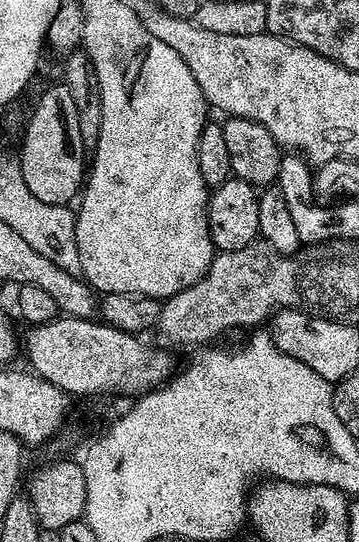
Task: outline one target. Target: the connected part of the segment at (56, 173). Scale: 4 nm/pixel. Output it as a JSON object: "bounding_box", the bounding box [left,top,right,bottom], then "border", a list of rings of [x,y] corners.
{"bounding_box":[20,85,88,205],"border":[[[64,85],[57,86],[48,88],[39,97],[38,104],[26,123],[20,162],[24,182],[36,198],[48,205],[70,205],[79,198],[88,163],[82,150],[80,121],[76,118],[76,104],[72,102],[72,93],[68,93]]]}

